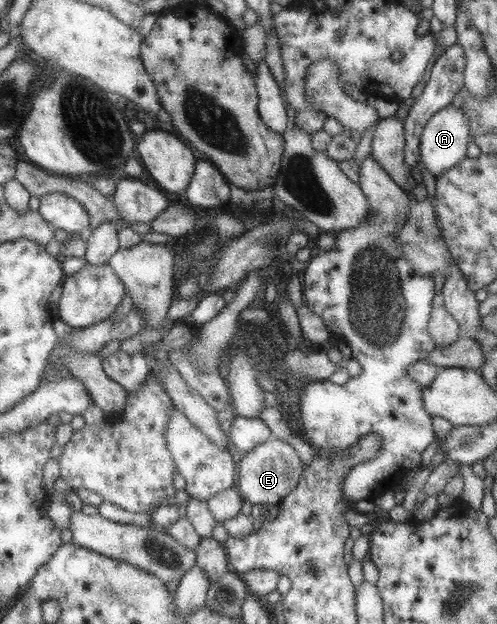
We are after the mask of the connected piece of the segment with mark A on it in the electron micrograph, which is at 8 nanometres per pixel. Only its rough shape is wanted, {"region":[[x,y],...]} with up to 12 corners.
{"region":[[449,104],[424,125],[419,157],[434,177],[465,158],[468,119]]}

